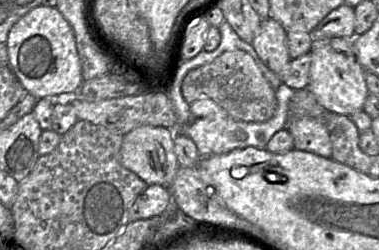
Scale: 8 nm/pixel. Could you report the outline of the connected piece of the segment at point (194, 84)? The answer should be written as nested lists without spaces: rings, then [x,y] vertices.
[[[242,50],[226,51],[211,63],[190,70],[182,83],[182,95],[188,103],[210,98],[233,118],[245,122],[265,122],[273,117],[277,109],[276,90],[265,79],[252,56]]]

